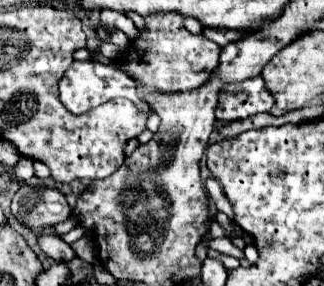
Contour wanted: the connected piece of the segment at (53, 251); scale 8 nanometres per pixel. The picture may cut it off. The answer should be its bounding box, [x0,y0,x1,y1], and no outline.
[38,235,74,261]

